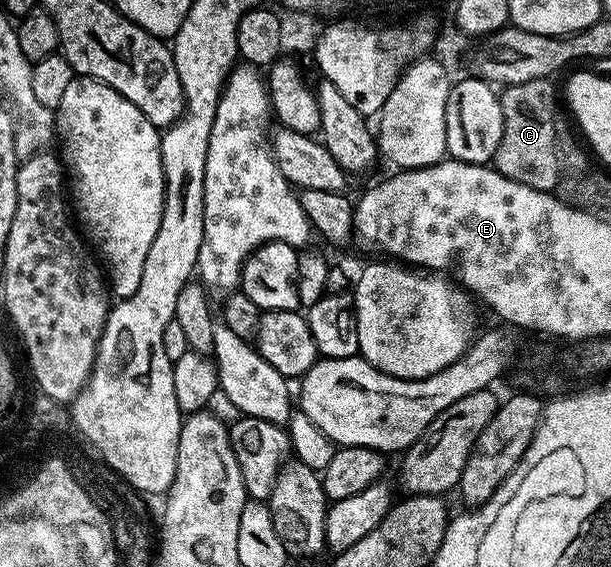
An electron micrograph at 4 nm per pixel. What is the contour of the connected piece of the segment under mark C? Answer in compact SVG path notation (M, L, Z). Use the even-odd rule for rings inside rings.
M540 78L539 80L527 80L523 84L515 84L514 86L504 87L500 91L499 97L501 100L501 107L503 108L503 140L499 140L499 148L495 152L493 161L491 163L493 169L499 171L503 176L507 176L511 180L519 180L519 184L527 184L536 190L548 190L550 192L556 191L557 181L559 180L559 160L557 159L557 124L559 115L557 115L557 98L559 102L559 94L553 91L554 83L548 78Z

